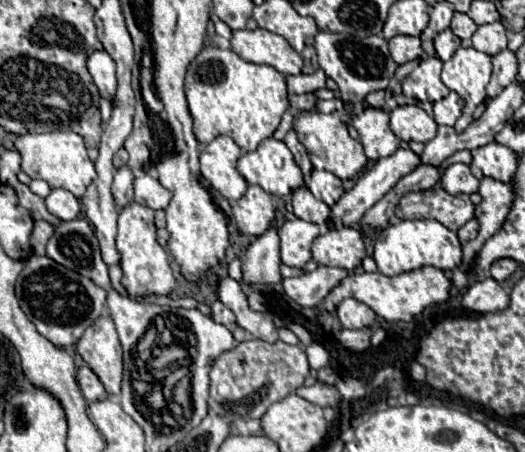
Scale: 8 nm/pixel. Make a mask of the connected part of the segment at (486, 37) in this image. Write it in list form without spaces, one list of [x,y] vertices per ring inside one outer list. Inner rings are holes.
[[[502,23],[480,25],[478,31],[472,35],[472,47],[486,55],[500,53],[502,49],[506,49],[506,43],[508,43],[508,31]]]

